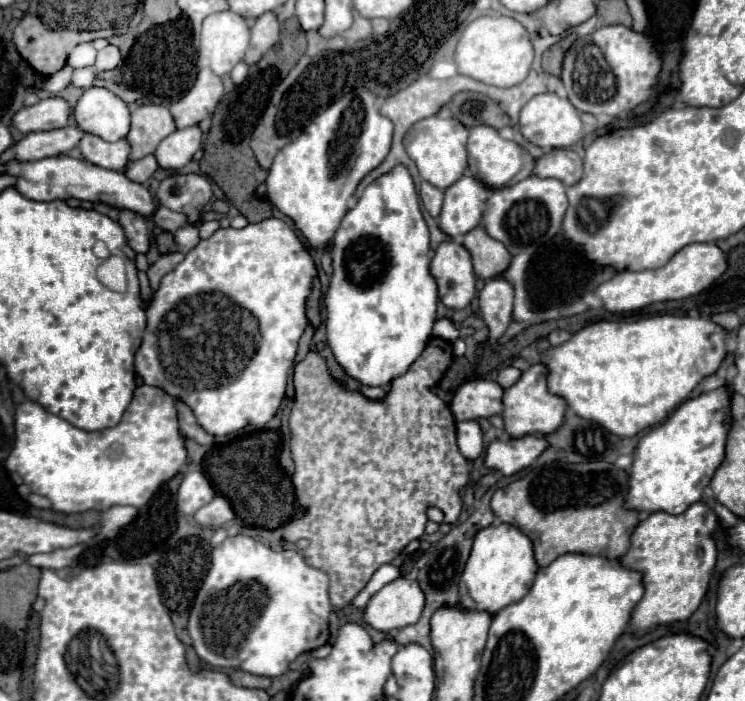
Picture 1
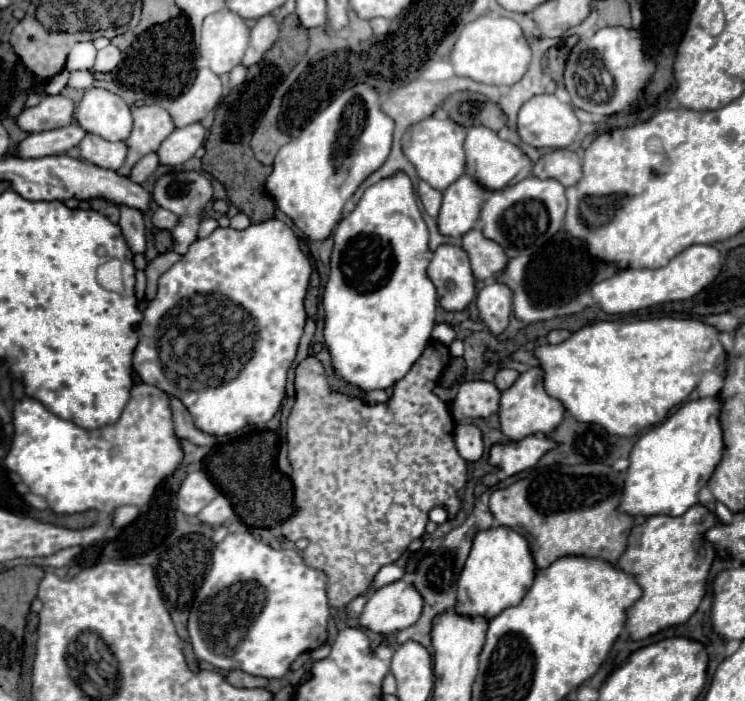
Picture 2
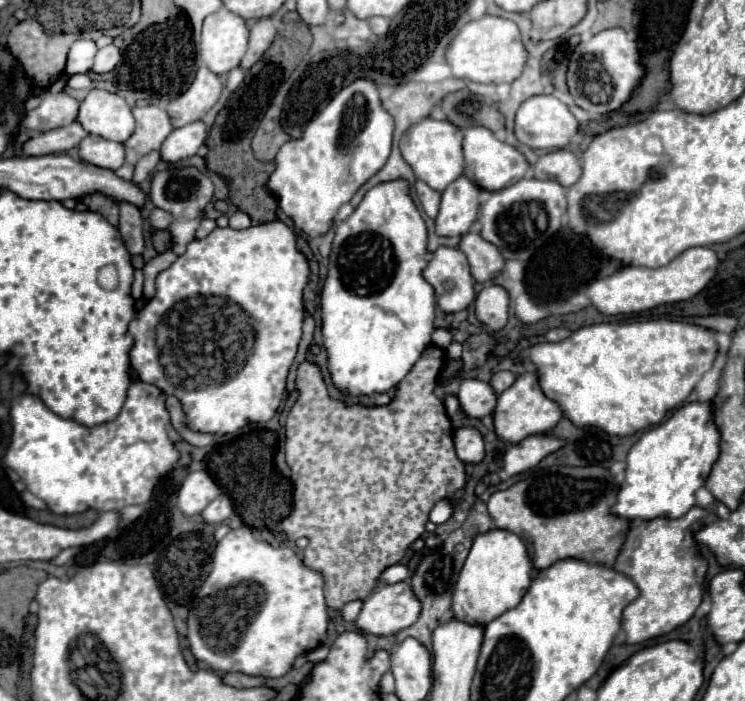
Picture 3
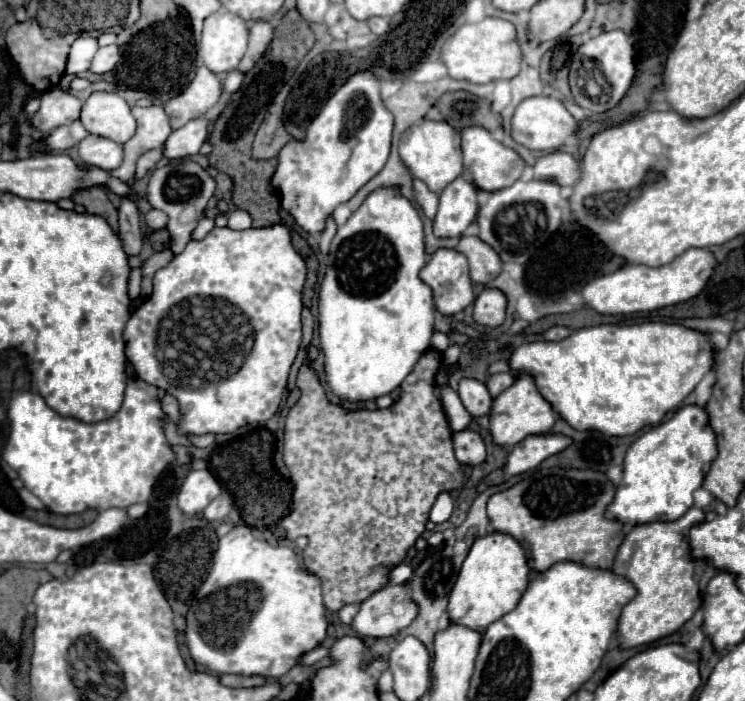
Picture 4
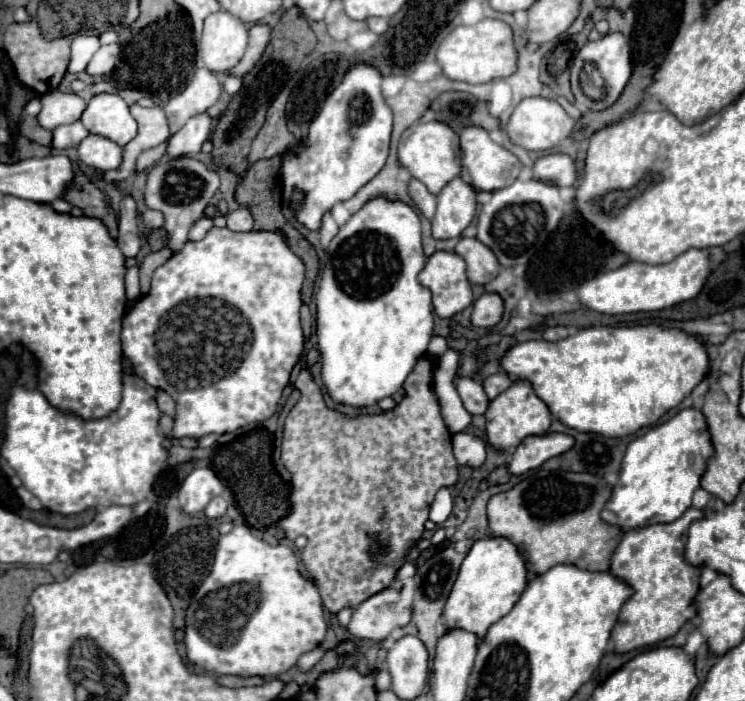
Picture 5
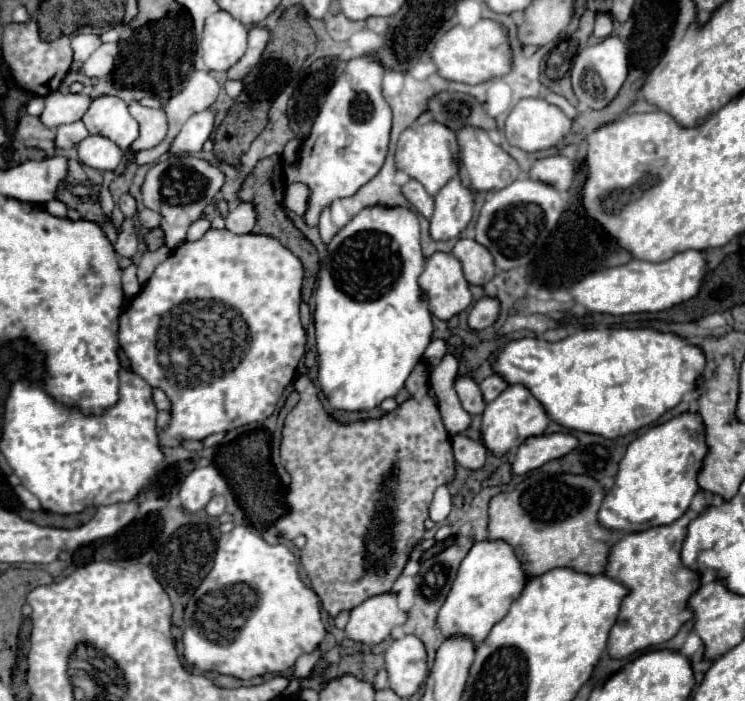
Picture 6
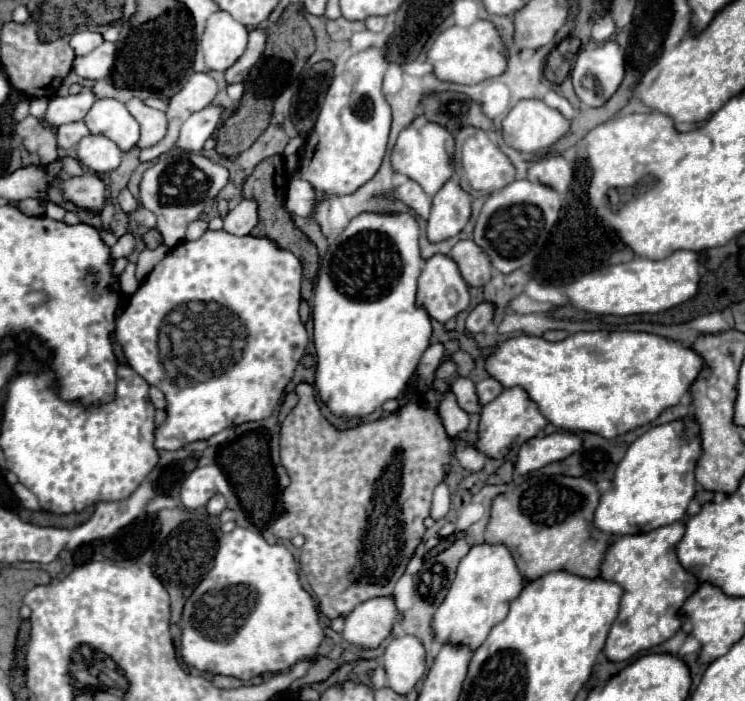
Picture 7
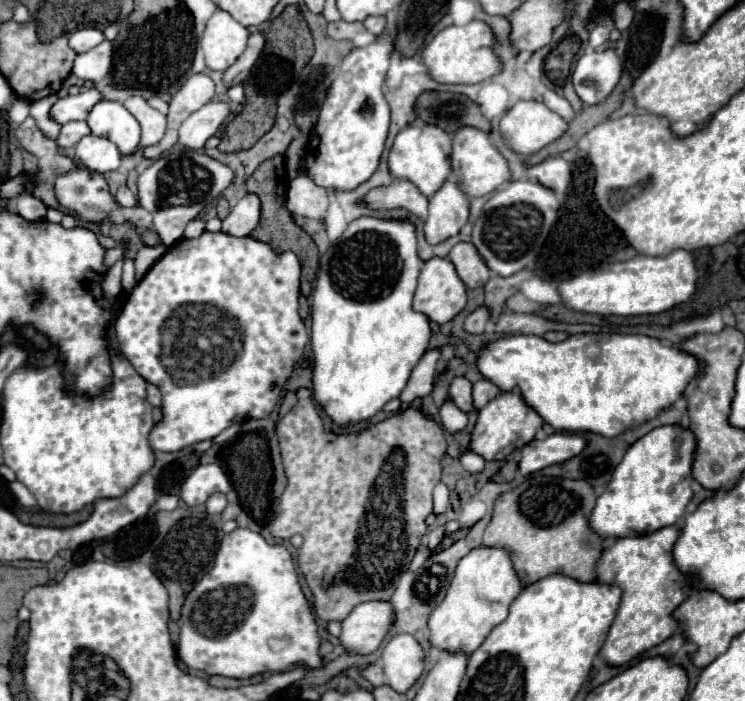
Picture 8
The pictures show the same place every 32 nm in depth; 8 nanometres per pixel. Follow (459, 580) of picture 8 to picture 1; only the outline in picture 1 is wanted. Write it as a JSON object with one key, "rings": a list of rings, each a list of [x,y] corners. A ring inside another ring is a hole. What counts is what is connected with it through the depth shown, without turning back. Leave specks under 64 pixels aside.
{"rings":[[[504,522],[482,528],[474,538],[472,554],[460,580],[460,606],[496,614],[506,604],[518,602],[530,590],[536,572],[538,564],[534,556],[534,542],[524,532]]]}

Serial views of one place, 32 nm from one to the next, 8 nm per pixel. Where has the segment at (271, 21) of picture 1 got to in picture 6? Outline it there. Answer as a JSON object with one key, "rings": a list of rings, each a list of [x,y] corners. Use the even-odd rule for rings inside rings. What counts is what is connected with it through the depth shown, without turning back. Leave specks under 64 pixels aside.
{"rings":[[[252,26],[252,28],[250,28],[250,38],[248,38],[248,50],[246,50],[246,54],[238,60],[238,64],[234,64],[234,68],[228,70],[228,78],[238,78],[238,80],[242,80],[242,78],[250,72],[250,68],[260,60],[262,52],[264,52],[264,48],[266,48],[268,38],[270,38],[268,28],[264,28],[264,26]]]}

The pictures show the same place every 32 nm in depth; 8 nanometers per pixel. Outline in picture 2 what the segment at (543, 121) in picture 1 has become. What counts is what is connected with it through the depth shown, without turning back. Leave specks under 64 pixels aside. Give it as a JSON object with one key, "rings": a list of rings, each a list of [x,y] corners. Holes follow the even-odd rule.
{"rings":[[[538,94],[530,98],[518,112],[518,134],[520,138],[536,148],[568,148],[580,134],[580,120],[568,102],[558,100],[554,94]]]}

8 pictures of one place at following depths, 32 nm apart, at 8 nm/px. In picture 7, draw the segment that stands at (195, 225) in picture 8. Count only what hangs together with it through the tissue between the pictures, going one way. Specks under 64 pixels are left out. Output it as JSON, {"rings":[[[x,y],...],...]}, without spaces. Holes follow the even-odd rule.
{"rings":[[[194,220],[194,222],[188,226],[186,238],[188,238],[188,240],[198,240],[206,230],[208,230],[208,222],[206,222],[206,220]]]}

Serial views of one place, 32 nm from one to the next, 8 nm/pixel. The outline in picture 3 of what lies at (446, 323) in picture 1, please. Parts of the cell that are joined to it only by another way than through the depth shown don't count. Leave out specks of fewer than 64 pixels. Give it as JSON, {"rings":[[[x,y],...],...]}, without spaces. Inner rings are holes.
{"rings":[[[436,328],[432,332],[432,342],[440,348],[448,348],[450,342],[452,342],[452,332],[448,328]]]}

